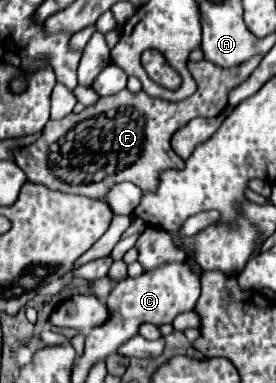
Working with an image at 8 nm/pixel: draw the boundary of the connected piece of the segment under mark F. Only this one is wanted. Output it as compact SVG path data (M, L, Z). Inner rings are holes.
M254 57L240 67L220 69L204 59L200 63L190 61L188 69L198 89L192 97L178 103L154 101L144 91L128 93L128 89L114 97L100 97L98 103L86 107L82 113L48 121L40 139L16 153L16 165L26 173L28 181L46 183L52 189L94 199L106 199L106 193L122 181L130 181L142 191L156 191L164 171L184 169L184 159L178 157L170 145L172 135L194 117L218 117L228 105L230 89L248 79L258 63L260 57ZM54 177L66 185L54 185Z

